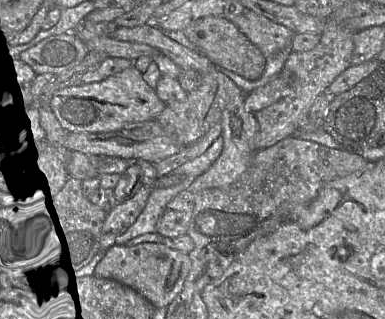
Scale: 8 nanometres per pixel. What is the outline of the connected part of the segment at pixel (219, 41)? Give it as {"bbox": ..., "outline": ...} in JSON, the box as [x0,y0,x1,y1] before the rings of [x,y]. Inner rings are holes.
{"bbox":[184,16,266,80],"outline":[[[207,16],[191,22],[184,30],[187,38],[216,66],[221,66],[248,80],[259,79],[266,67],[260,49],[231,21],[221,16]]]}

